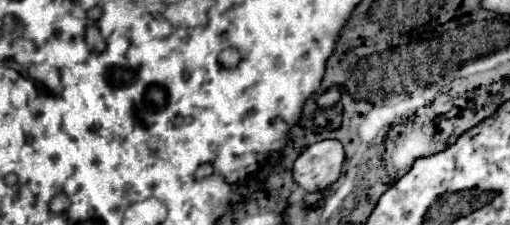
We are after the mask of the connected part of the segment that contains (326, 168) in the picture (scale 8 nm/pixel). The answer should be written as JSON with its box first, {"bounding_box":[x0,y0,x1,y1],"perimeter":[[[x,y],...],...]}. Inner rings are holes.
{"bounding_box":[293,141,345,191],"perimeter":[[[319,141],[299,155],[293,167],[293,179],[305,191],[323,191],[337,181],[339,159],[345,159],[339,141]]]}

